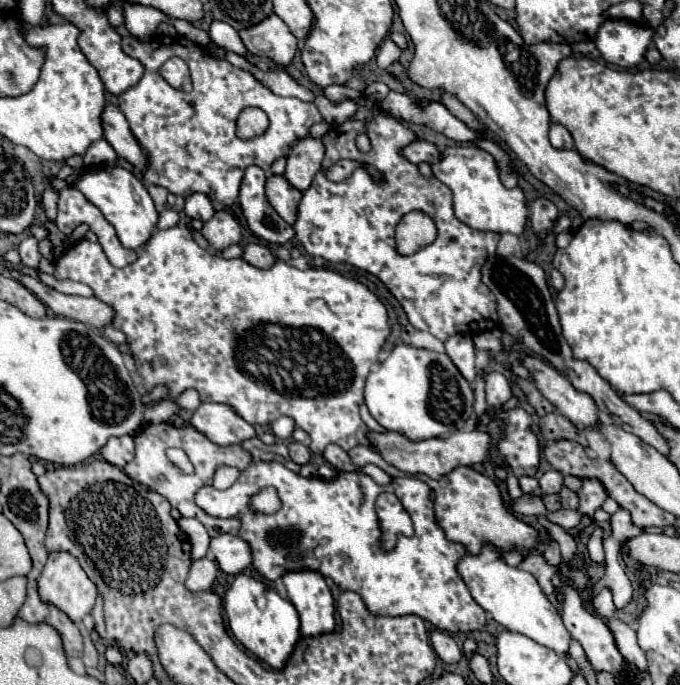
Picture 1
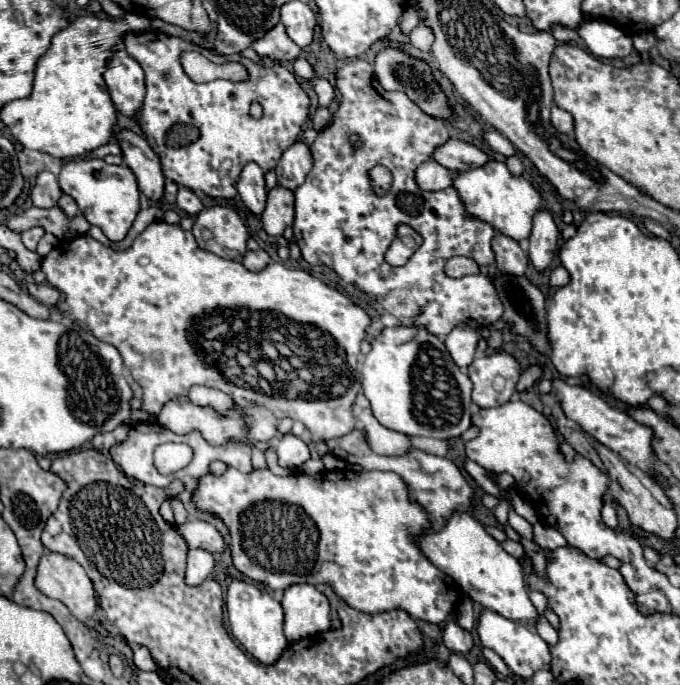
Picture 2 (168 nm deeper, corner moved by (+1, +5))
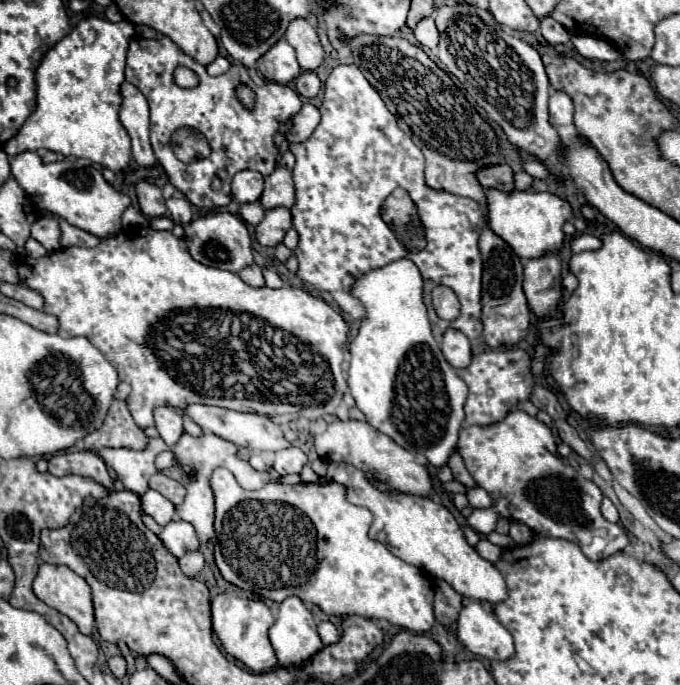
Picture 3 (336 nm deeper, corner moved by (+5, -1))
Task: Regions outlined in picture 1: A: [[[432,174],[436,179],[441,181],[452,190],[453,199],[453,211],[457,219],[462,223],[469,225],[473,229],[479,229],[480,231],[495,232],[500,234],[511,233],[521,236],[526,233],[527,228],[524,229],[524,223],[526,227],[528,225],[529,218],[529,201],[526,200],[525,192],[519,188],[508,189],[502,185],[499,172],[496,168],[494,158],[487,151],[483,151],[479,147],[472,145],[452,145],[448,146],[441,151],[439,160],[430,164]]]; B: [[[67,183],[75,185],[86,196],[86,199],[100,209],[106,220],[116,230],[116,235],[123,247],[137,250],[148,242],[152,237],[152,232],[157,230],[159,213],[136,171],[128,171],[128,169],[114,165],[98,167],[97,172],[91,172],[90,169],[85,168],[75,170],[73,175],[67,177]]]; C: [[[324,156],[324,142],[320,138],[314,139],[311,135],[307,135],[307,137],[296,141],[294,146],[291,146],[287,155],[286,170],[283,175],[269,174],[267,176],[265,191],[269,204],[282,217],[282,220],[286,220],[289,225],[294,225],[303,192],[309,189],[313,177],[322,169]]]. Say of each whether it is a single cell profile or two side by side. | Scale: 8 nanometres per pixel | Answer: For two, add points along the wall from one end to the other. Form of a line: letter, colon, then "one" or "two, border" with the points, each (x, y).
A: one
B: one
C: two, border (283, 173), (283, 176), (302, 192)

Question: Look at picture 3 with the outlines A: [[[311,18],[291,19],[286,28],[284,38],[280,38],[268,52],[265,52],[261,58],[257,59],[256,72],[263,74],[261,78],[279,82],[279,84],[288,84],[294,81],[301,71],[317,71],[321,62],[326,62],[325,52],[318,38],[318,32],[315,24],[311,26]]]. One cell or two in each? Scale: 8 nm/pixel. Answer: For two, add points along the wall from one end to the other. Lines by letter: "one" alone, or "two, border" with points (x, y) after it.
A: two, border (284, 37), (294, 49), (296, 60), (302, 70)

